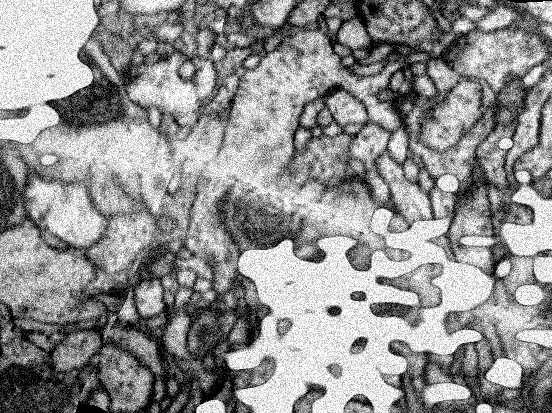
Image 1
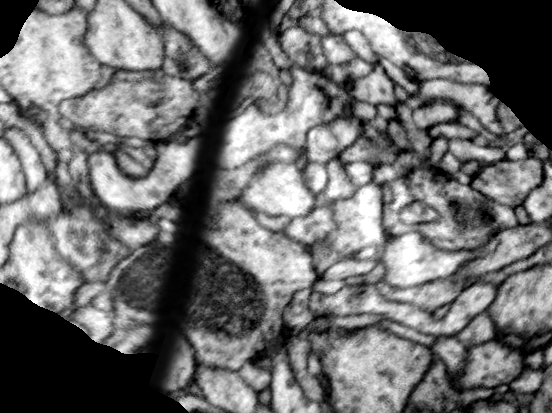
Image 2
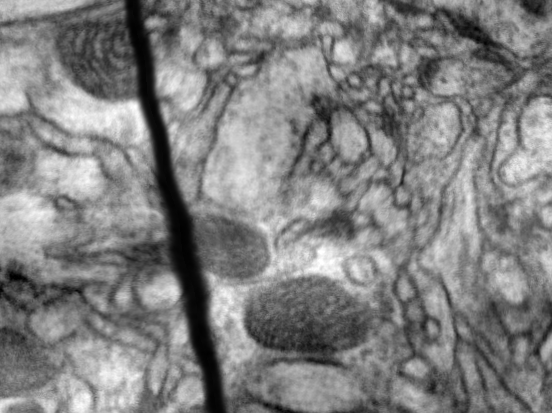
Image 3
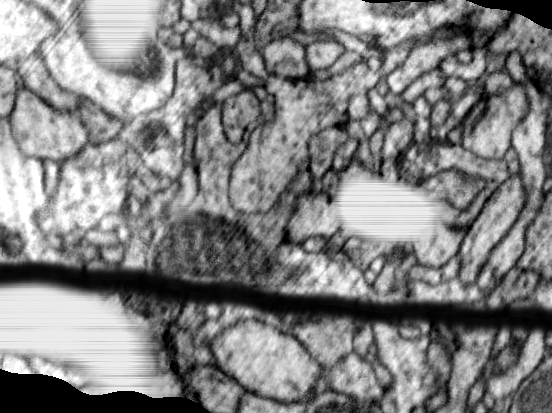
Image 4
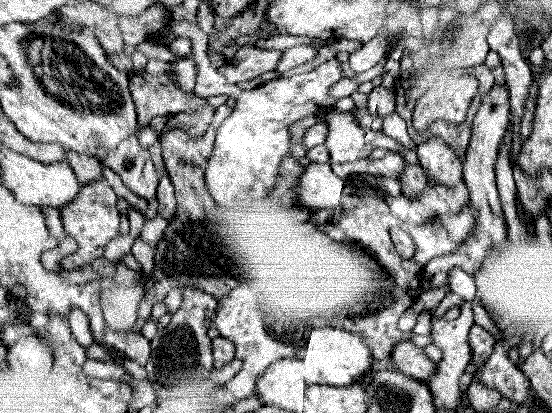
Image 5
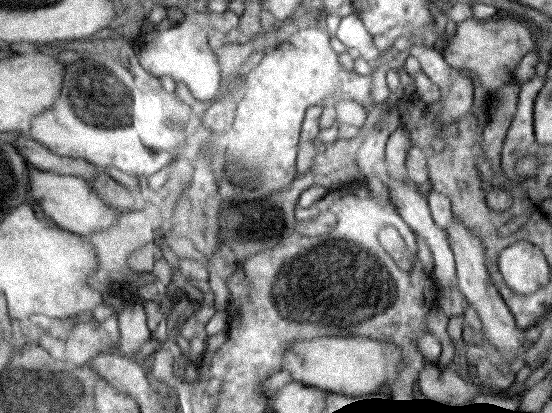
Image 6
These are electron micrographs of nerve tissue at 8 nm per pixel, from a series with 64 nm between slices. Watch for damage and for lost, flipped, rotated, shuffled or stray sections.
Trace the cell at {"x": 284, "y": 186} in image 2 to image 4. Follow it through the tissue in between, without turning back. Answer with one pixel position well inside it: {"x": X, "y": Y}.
{"x": 316, "y": 215}

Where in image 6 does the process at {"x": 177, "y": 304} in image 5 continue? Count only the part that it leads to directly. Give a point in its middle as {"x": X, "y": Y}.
{"x": 163, "y": 273}

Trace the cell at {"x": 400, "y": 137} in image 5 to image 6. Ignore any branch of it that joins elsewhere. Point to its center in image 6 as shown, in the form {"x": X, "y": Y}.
{"x": 102, "y": 115}

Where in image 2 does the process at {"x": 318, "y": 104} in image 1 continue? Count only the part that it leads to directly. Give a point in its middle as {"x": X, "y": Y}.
{"x": 365, "y": 149}

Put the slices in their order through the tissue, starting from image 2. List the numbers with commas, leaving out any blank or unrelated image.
2, 4, 5, 3, 1, 6

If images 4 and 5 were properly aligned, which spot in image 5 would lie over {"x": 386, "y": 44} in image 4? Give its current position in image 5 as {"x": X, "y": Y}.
{"x": 346, "y": 35}

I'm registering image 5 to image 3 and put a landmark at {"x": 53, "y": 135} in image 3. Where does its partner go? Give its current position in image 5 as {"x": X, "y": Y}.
{"x": 26, "y": 144}

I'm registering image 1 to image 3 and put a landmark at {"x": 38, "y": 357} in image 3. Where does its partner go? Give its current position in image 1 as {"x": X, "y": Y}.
{"x": 42, "y": 390}

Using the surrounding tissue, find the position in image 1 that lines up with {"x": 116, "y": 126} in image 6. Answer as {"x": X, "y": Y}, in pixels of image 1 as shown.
{"x": 97, "y": 123}

